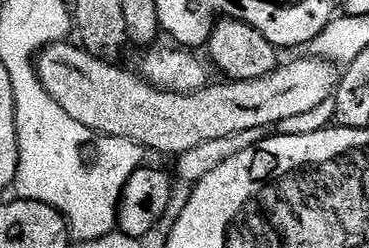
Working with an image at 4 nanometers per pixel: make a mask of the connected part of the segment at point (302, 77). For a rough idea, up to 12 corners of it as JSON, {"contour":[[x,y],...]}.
{"contour":[[54,42],[37,79],[94,135],[176,156],[330,101],[320,57],[162,90]]}

